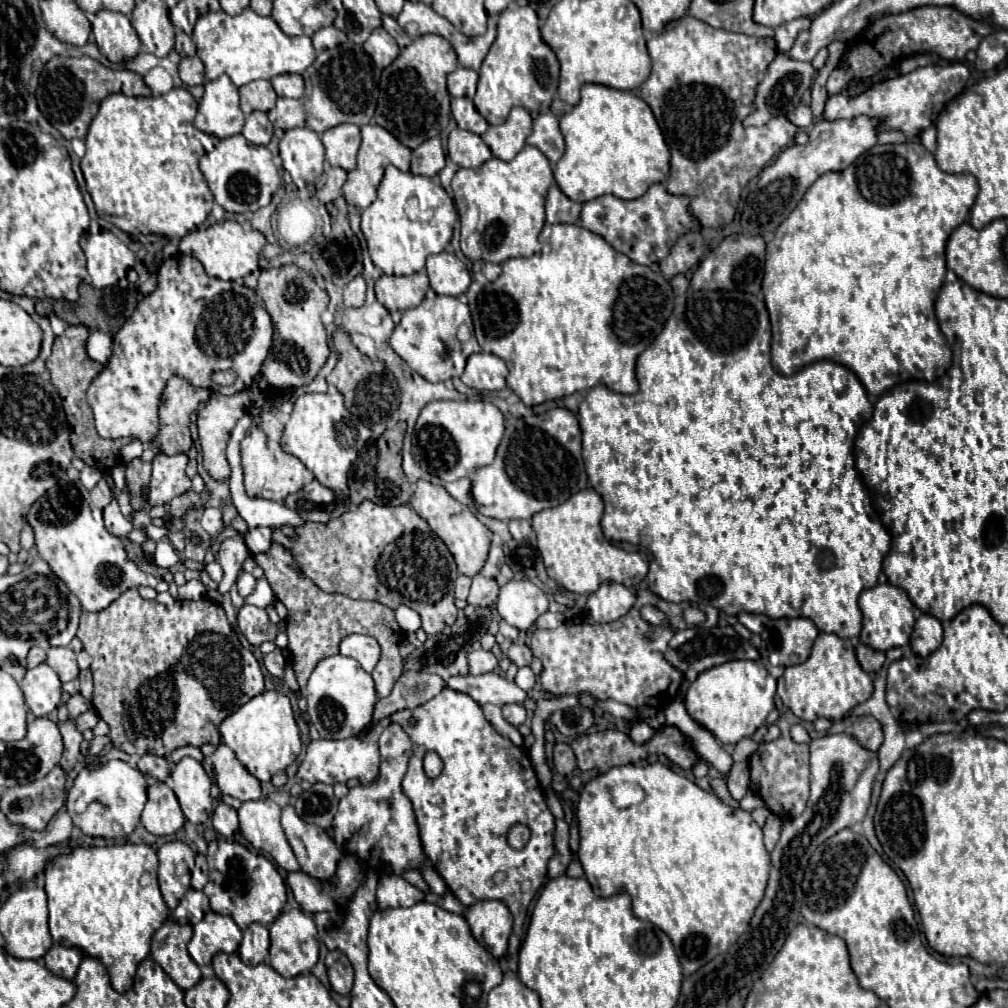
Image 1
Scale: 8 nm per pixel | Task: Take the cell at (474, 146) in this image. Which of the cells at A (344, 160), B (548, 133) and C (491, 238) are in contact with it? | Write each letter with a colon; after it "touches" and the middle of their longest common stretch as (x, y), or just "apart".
A: apart
B: apart
C: touches (478, 166)

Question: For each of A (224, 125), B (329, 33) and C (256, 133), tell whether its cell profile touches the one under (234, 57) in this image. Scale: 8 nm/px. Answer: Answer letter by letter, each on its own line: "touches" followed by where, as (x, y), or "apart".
A: touches (220, 76)
B: touches (312, 45)
C: apart

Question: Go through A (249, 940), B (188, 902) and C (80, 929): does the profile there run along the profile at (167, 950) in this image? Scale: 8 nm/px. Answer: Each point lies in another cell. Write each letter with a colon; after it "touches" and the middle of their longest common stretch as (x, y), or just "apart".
A: apart
B: touches (179, 923)
C: touches (152, 936)

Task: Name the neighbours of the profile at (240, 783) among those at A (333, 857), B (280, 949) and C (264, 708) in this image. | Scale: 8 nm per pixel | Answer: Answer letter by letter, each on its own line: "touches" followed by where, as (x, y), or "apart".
A: apart
B: apart
C: touches (242, 763)

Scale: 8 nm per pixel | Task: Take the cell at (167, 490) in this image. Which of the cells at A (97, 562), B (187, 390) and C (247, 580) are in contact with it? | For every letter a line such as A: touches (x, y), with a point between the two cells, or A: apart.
A: apart
B: touches (171, 455)
C: apart

